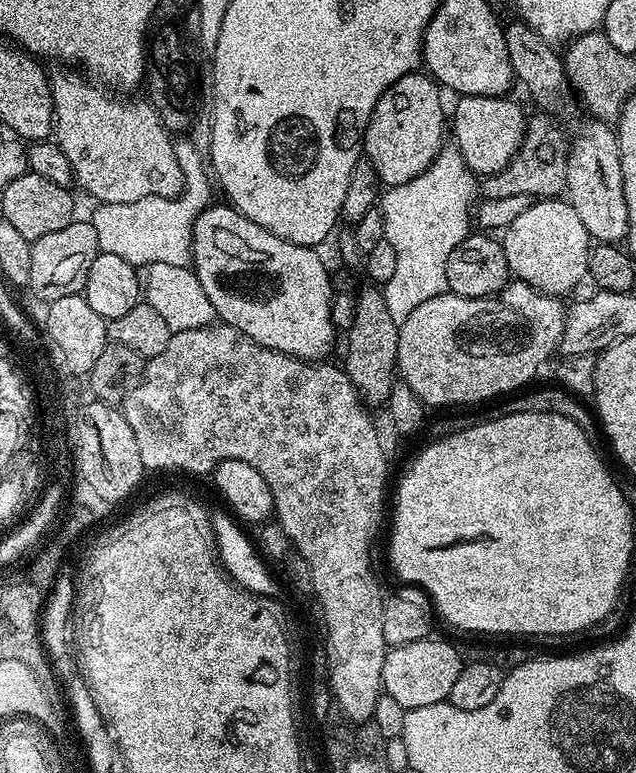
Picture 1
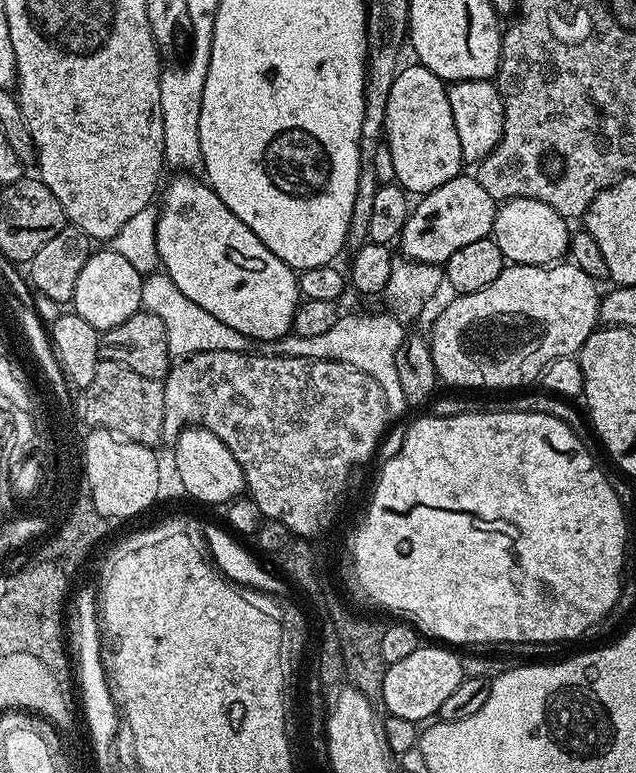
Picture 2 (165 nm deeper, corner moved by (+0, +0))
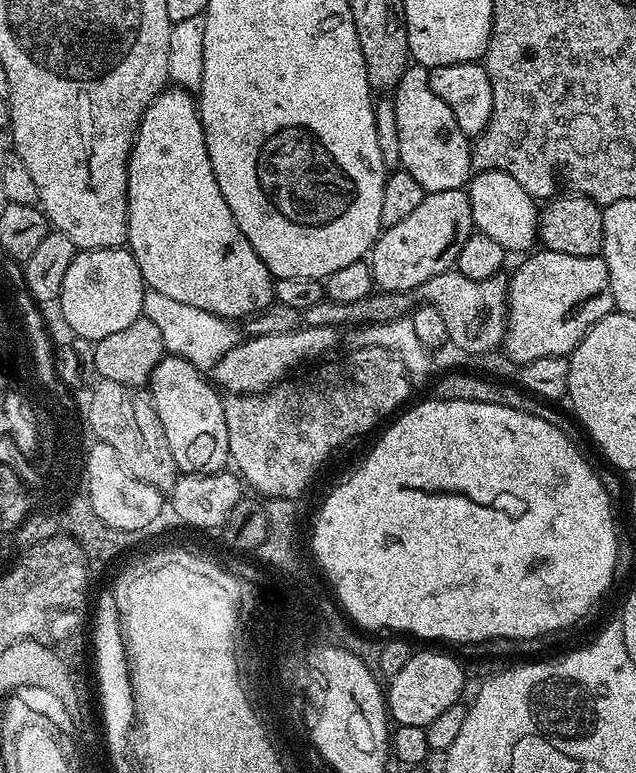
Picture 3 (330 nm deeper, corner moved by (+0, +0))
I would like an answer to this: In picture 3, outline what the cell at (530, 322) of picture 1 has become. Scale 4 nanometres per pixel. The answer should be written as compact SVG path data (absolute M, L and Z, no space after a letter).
M547 250L539 251L525 255L521 259L525 260L508 276L508 324L504 328L502 352L505 352L516 366L534 362L534 358L568 356L588 333L589 328L593 328L603 316L614 310L610 278L603 255L575 256Z

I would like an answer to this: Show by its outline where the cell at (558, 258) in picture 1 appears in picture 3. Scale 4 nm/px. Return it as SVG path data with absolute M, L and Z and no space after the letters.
M476 172L466 185L466 191L472 203L472 223L475 231L486 234L486 238L494 238L505 253L529 251L538 240L538 204L532 195L510 174L505 172Z

